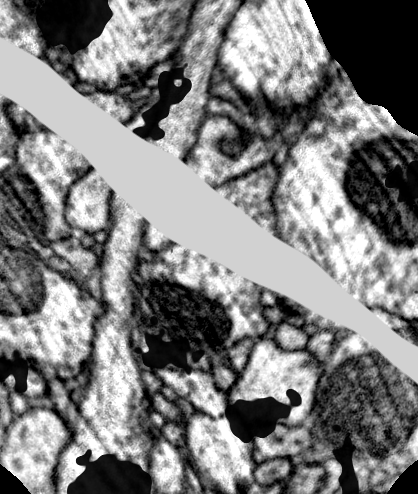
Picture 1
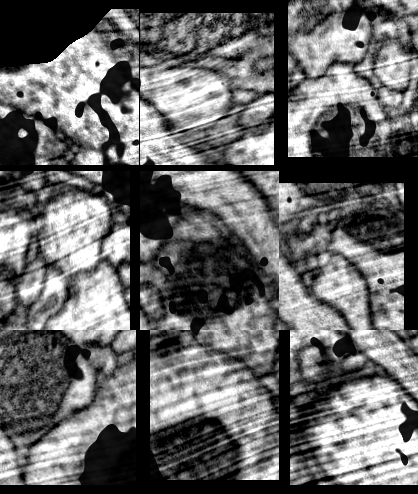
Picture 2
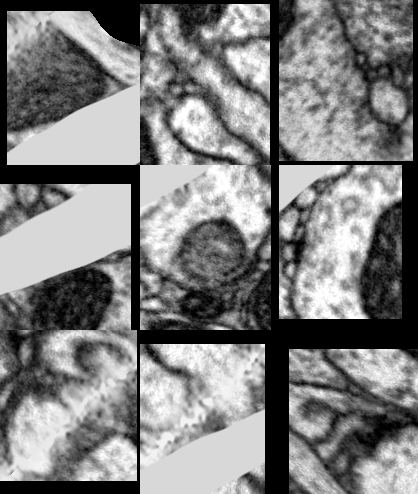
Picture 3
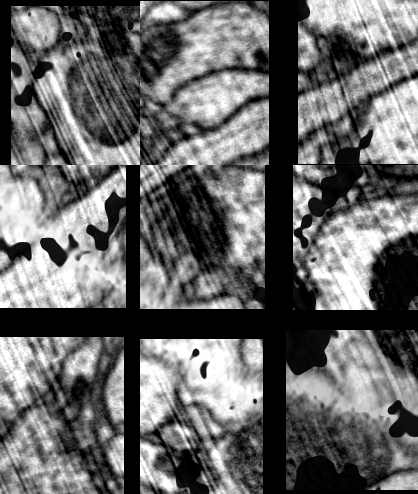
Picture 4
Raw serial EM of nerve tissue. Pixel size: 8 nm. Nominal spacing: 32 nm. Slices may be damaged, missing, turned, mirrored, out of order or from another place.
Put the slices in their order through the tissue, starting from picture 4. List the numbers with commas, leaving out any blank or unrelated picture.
4, 2, 1, 3

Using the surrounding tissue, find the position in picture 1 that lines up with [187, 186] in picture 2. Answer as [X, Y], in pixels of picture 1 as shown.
[123, 378]

